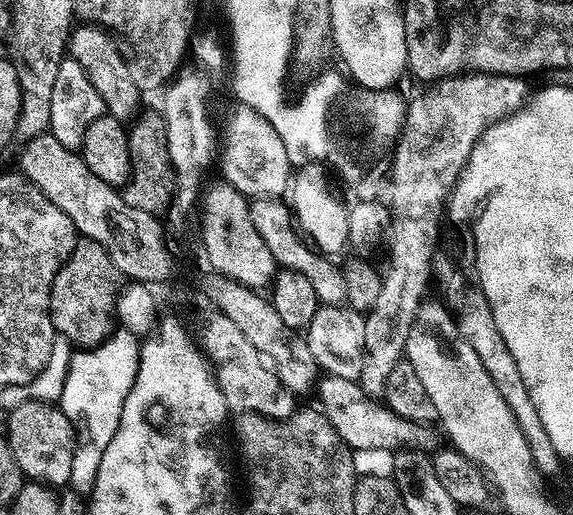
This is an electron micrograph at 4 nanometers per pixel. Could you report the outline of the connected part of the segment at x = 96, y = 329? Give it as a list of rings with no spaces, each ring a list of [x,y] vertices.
[[[79,239],[66,262],[58,268],[58,274],[50,288],[50,318],[54,324],[55,334],[61,335],[78,347],[93,347],[99,341],[105,340],[112,329],[110,319],[112,321],[116,315],[114,277],[116,278],[116,270],[108,251],[104,251],[104,247],[100,247],[100,243],[92,239]]]

